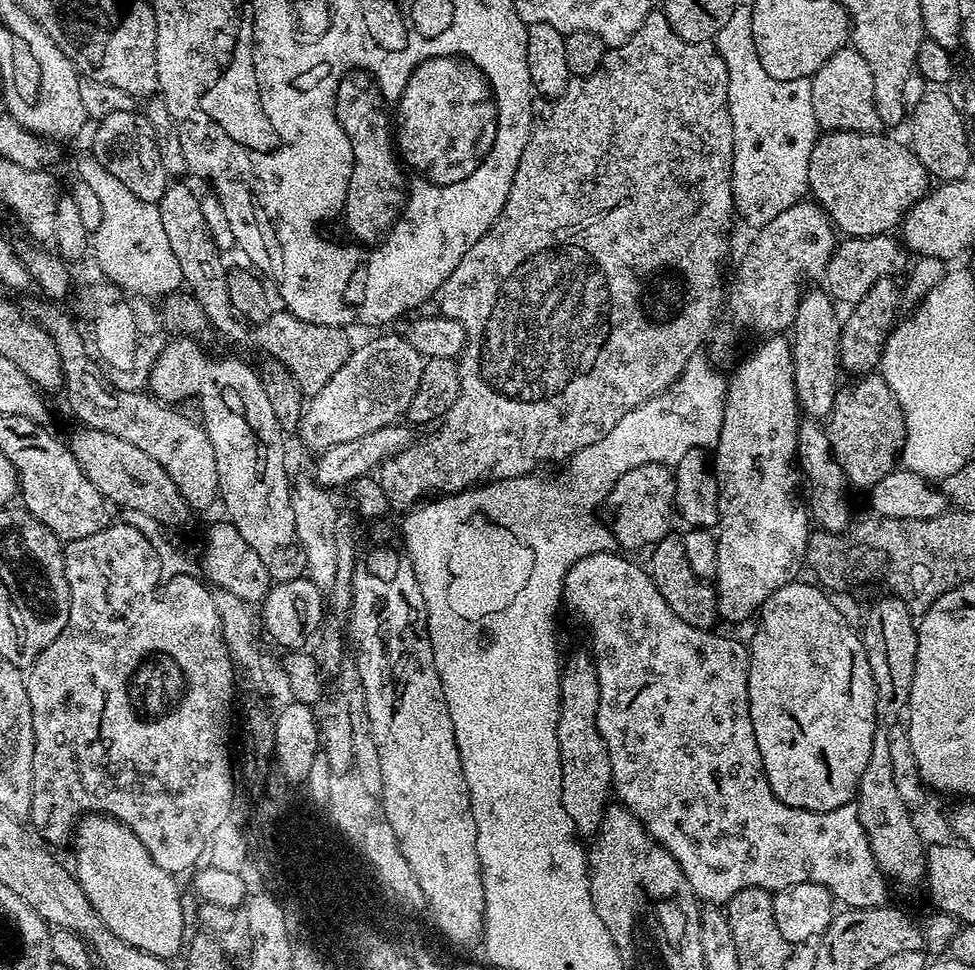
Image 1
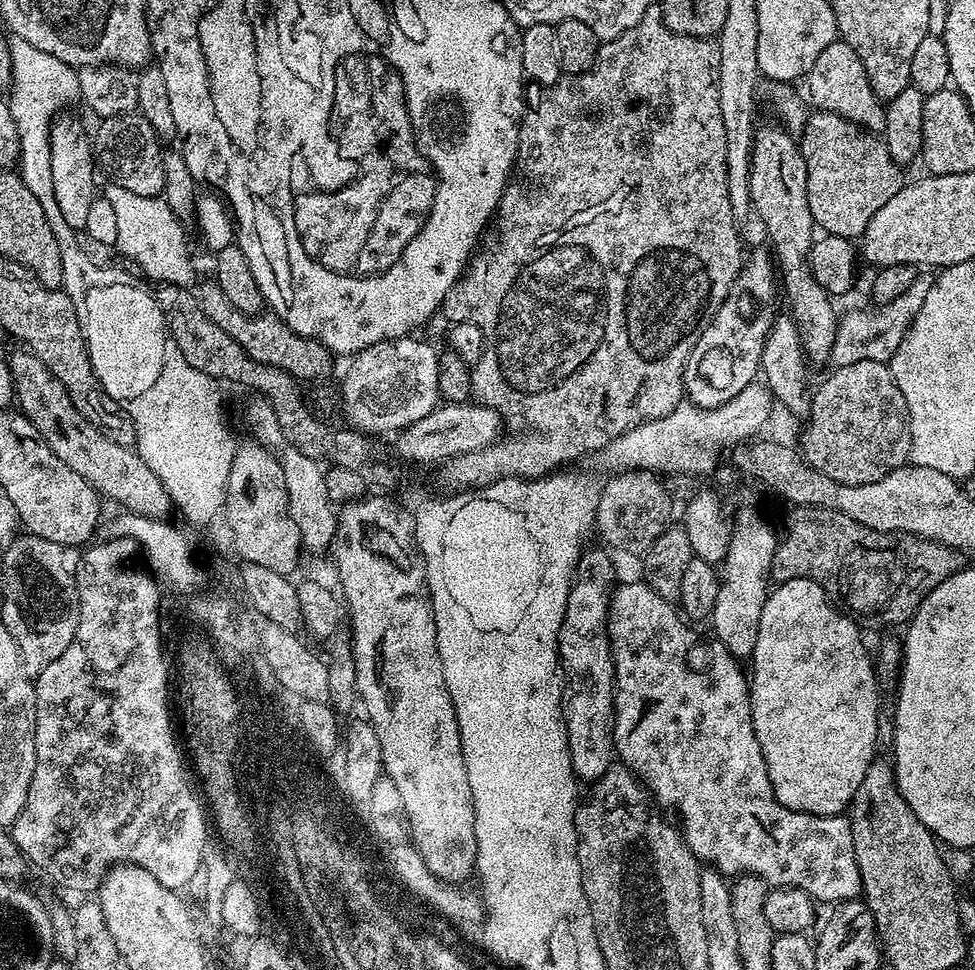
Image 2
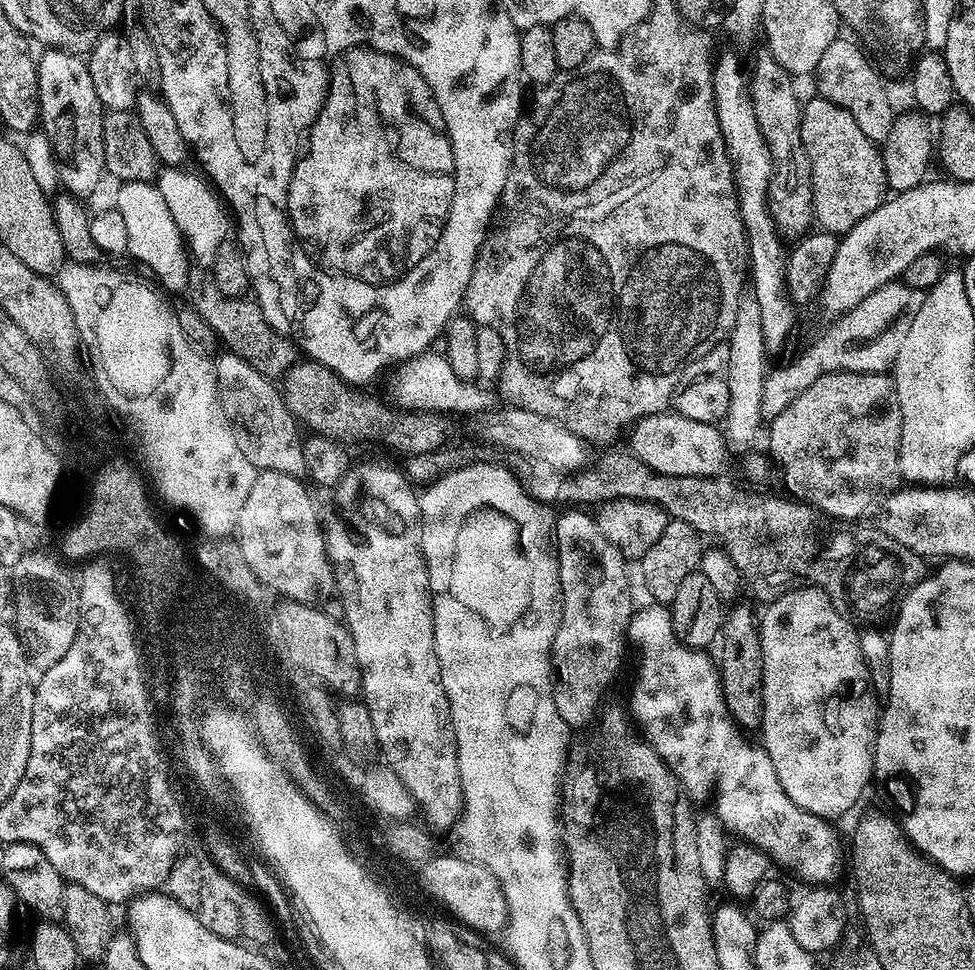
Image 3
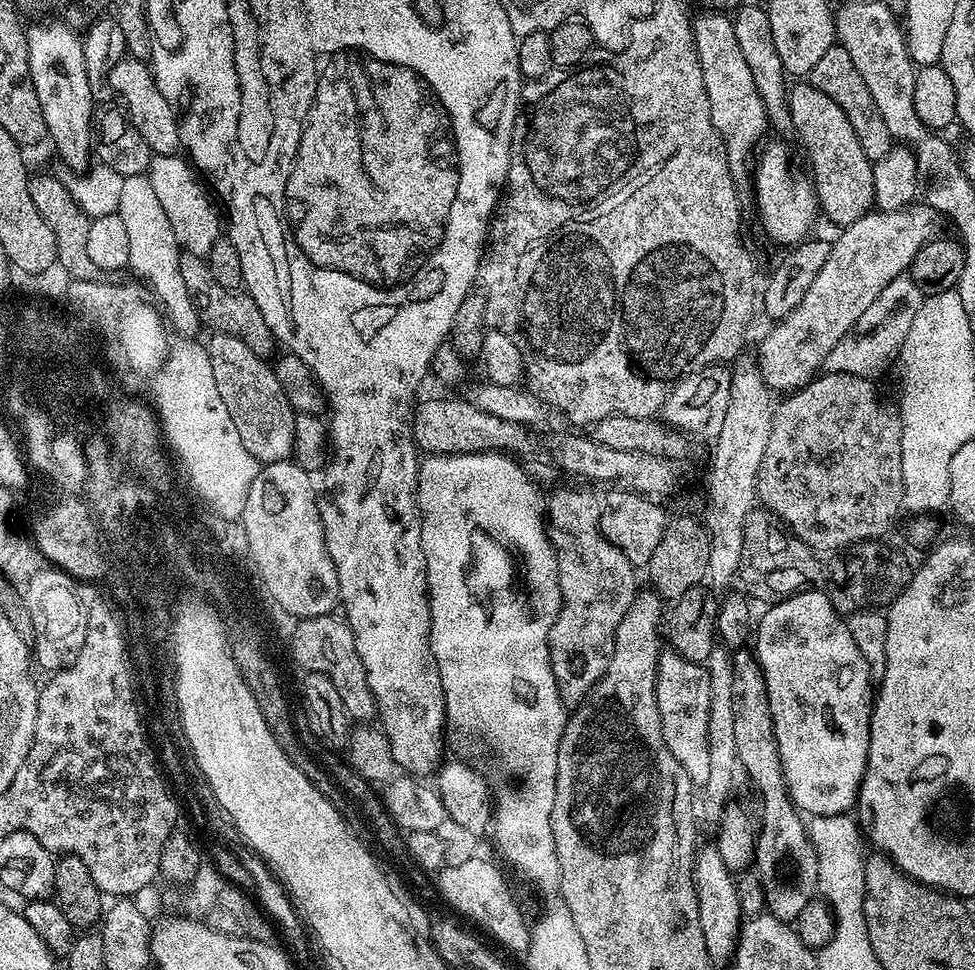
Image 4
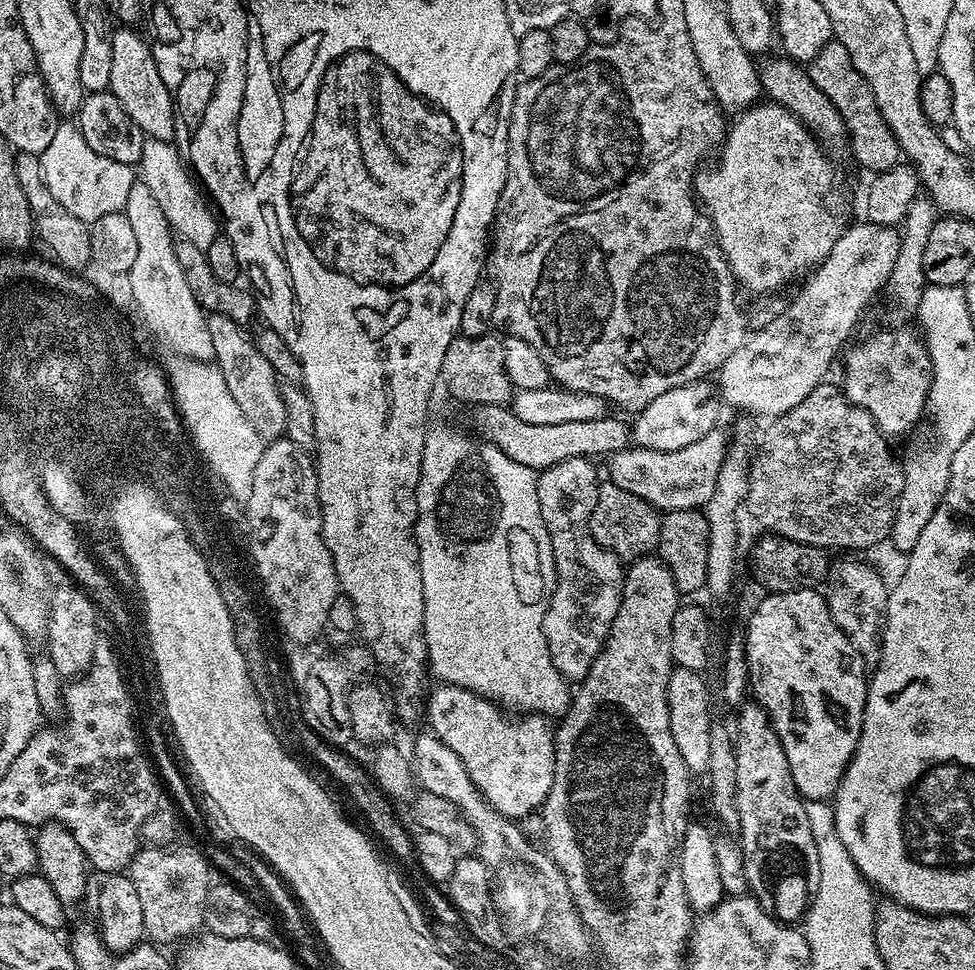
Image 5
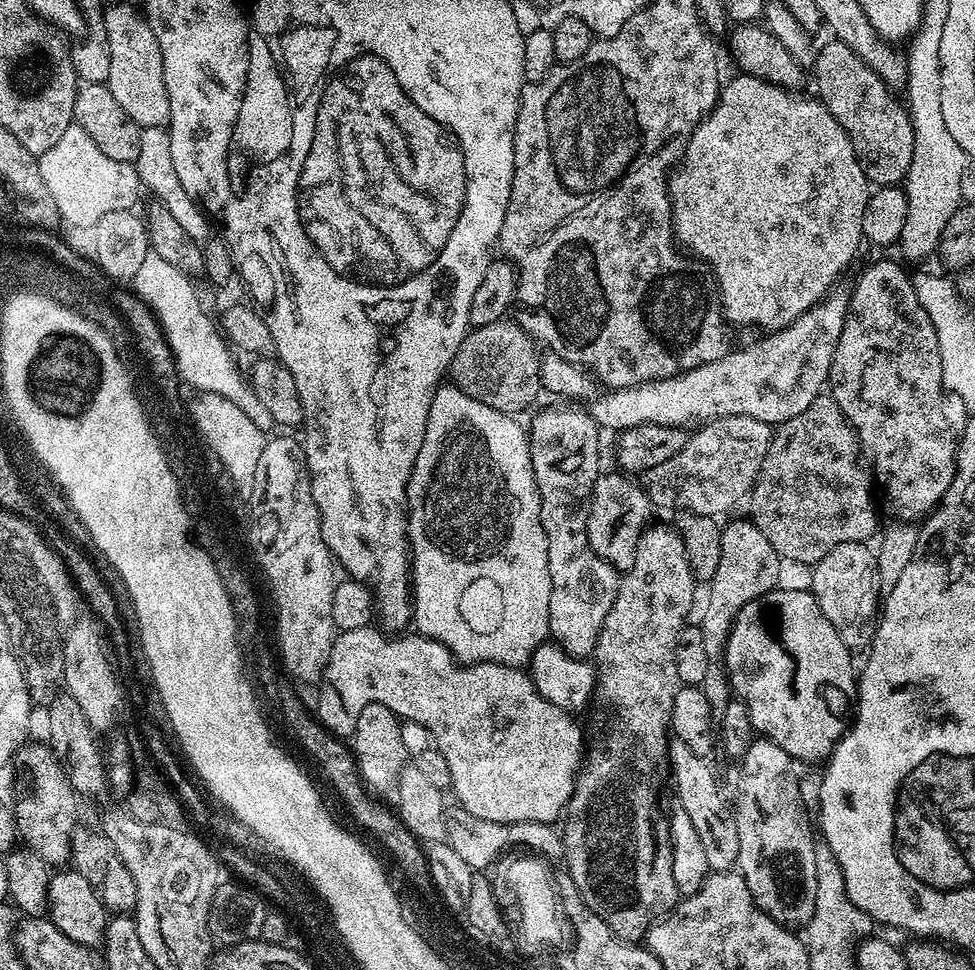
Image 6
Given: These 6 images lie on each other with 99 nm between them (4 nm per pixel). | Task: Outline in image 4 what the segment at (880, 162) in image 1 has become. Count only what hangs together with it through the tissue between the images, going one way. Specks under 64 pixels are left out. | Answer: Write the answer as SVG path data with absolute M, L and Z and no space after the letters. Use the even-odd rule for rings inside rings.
M796 82L788 93L790 118L795 135L804 139L804 148L808 151L808 160L812 163L811 179L814 181L816 201L819 209L828 215L832 224L847 226L858 222L867 212L873 211L875 198L873 161L866 158L850 118L842 114L842 106L811 82Z

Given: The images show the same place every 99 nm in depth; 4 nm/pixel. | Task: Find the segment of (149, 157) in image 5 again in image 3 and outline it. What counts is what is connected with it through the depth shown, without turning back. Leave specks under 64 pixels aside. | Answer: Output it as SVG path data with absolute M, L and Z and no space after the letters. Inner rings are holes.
M163 169L157 175L156 185L166 201L166 206L169 207L170 214L173 215L175 225L184 236L185 245L191 257L197 265L206 268L212 264L221 242L229 239L232 220L227 207L211 185L198 174L197 177L184 171L188 170Z

